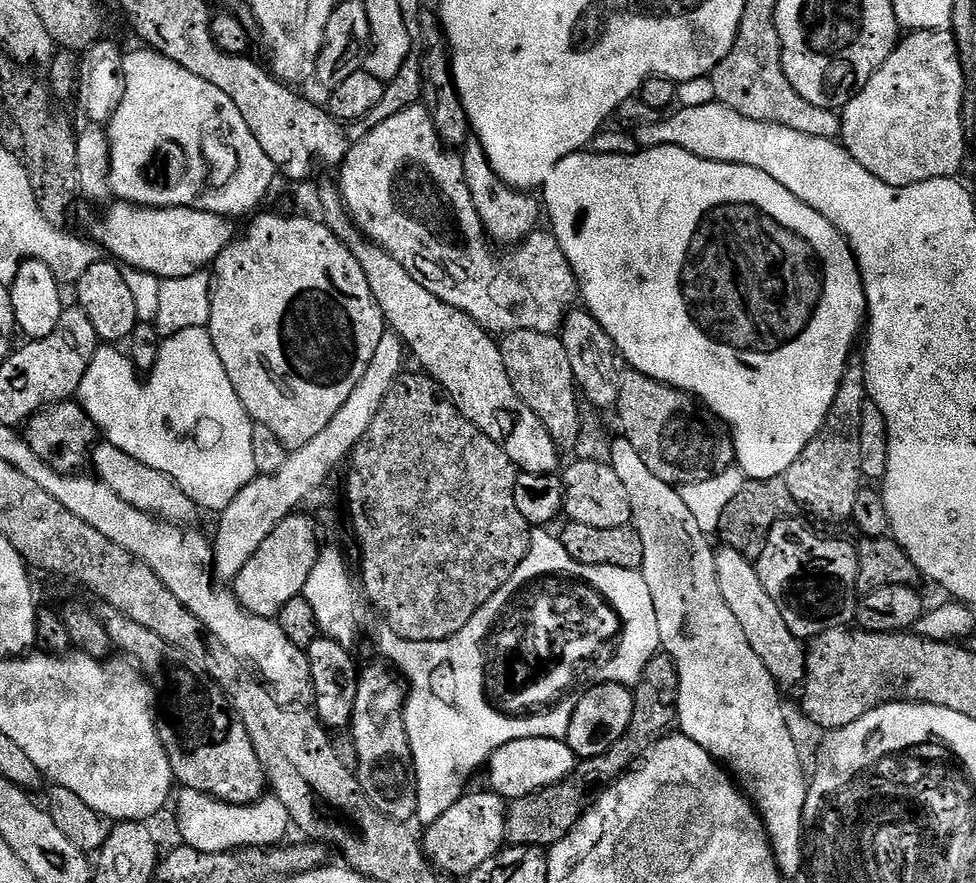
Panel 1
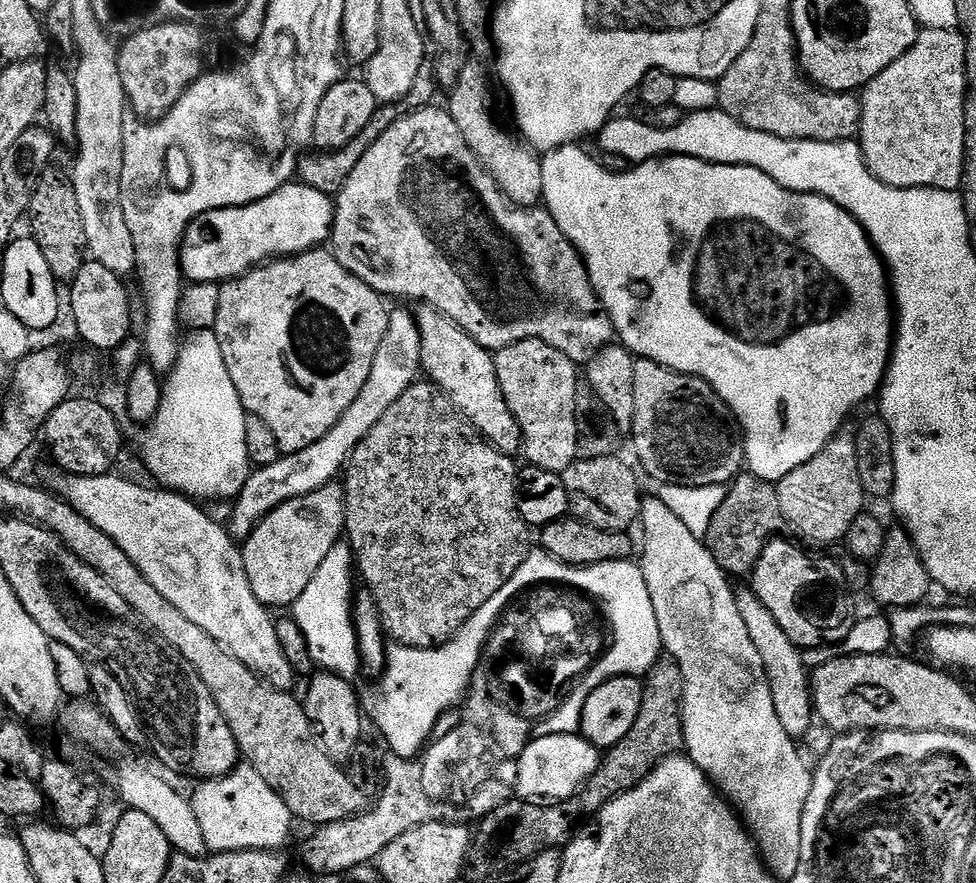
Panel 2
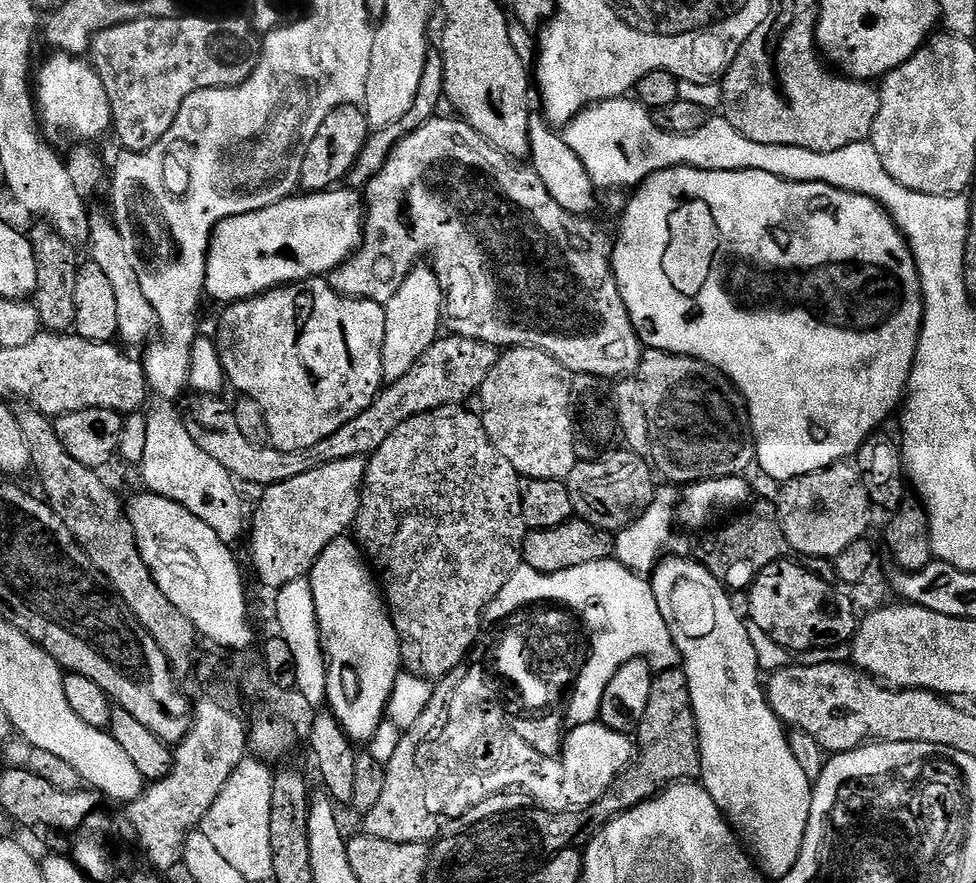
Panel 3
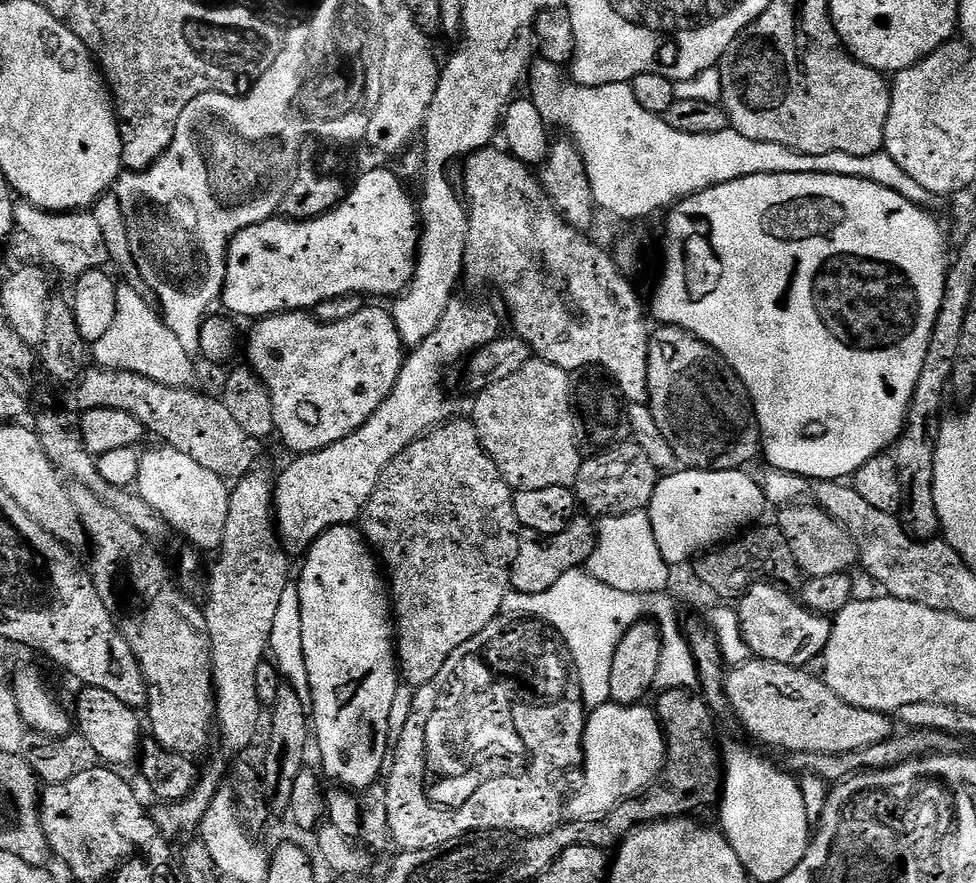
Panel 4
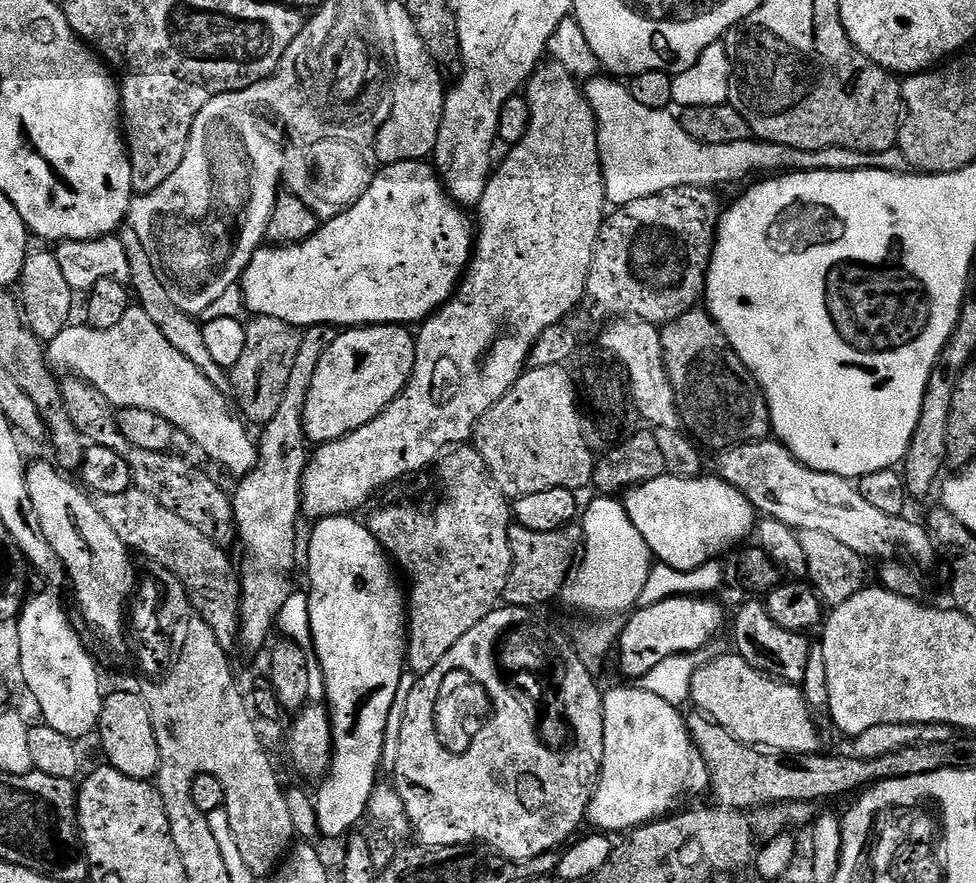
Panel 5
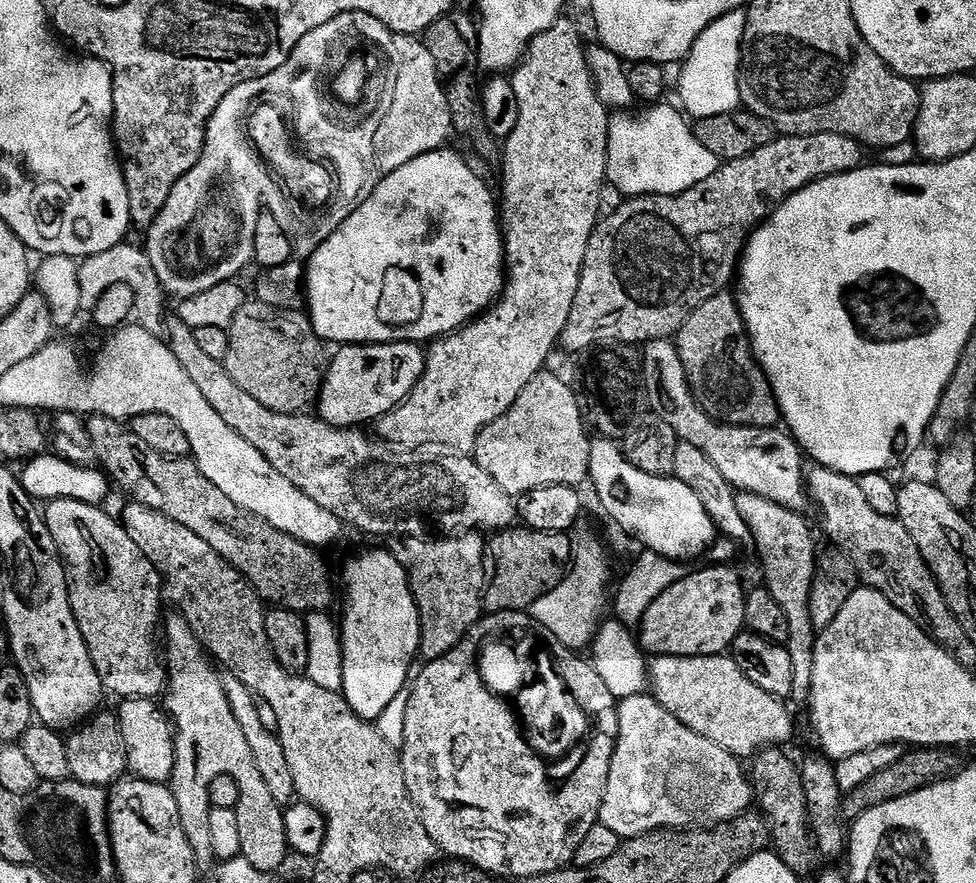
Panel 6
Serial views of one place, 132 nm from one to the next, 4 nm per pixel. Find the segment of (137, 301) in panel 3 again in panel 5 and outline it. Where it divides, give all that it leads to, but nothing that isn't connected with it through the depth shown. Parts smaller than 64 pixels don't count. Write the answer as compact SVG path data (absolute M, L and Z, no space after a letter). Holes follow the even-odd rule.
M129 306L122 322L110 326L110 330L75 324L65 328L61 339L47 345L48 363L57 373L81 376L102 390L117 410L150 410L166 418L173 428L183 435L185 432L214 463L221 464L235 478L243 478L253 468L257 441L248 437L249 429L230 407L229 397L217 390L190 358L182 358L182 354L162 338L162 330L150 322L150 317L139 306Z

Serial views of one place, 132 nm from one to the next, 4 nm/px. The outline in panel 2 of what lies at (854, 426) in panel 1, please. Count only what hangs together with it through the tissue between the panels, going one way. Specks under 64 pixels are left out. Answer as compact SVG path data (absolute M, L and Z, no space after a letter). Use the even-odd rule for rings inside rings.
M841 430L810 462L802 462L798 470L790 470L775 485L774 500L778 512L785 516L802 535L816 544L837 544L843 541L850 522L864 511L866 497L862 478L858 478L858 450L851 431Z

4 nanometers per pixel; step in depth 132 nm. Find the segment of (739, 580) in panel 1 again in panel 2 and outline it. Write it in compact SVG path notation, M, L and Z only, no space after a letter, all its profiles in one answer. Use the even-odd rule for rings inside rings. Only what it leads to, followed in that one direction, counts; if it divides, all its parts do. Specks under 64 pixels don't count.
M750 590L736 592L738 614L742 614L742 622L746 622L746 630L750 634L750 642L754 642L754 650L758 650L758 658L762 658L762 666L766 678L770 682L770 698L774 698L774 710L778 714L778 722L782 722L782 730L793 738L801 738L814 724L812 707L812 686L810 669L802 662L802 651L790 638L786 638L786 630L778 626L774 614L762 606L760 599Z

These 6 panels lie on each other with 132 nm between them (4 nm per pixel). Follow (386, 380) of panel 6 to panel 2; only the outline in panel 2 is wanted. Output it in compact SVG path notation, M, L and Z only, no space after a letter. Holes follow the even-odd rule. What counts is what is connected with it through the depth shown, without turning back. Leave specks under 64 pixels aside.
M323 247L298 256L269 260L219 287L214 331L222 350L222 362L226 362L230 382L234 382L245 412L262 418L270 426L281 453L301 452L306 446L314 446L350 410L350 402L358 398L362 386L366 386L366 378L370 378L374 354L378 354L378 346L382 346L388 329L390 308L384 305L385 297L354 278Z

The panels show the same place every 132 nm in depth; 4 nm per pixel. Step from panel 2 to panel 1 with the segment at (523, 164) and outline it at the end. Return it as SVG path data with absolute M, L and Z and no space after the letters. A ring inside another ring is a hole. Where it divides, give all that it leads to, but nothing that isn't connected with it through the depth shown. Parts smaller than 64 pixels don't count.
M472 138L462 149L464 173L470 186L470 194L474 198L474 206L484 223L484 230L497 245L515 246L524 243L529 234L537 231L536 224L542 220L542 204L536 200L531 191L511 188L505 180L494 172L494 166L486 158L486 150L482 150L480 141Z

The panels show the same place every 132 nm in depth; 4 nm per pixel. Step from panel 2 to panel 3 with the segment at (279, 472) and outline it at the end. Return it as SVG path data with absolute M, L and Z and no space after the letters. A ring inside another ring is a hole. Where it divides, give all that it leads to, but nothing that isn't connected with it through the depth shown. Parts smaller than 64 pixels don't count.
M428 266L413 268L402 286L398 286L398 294L394 294L394 298L384 305L386 342L382 342L382 374L385 381L402 378L402 374L406 374L406 370L410 370L410 366L414 366L414 362L426 354L428 347L441 335L445 312L444 291L435 271Z

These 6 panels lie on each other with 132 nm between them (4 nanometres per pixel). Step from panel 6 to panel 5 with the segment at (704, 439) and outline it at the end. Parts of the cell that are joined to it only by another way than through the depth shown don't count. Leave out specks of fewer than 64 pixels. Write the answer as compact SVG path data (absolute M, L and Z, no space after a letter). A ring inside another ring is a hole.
M620 318L600 336L600 344L605 353L611 354L624 365L632 385L632 397L636 409L640 411L640 419L653 429L665 428L674 430L681 427L680 416L676 413L674 390L670 386L670 378L664 369L664 355L660 341L660 328L648 324L645 320ZM775 438L740 444L717 456L720 457L716 460L715 475L737 488L761 517L782 522L795 528L797 533L819 530L822 534L830 534L830 538L846 542L854 554L869 561L899 554L909 556L904 558L921 569L937 563L936 545L923 523L915 524L904 516L882 514L882 510L870 506L870 502L862 498L859 487L849 477L808 468Z

